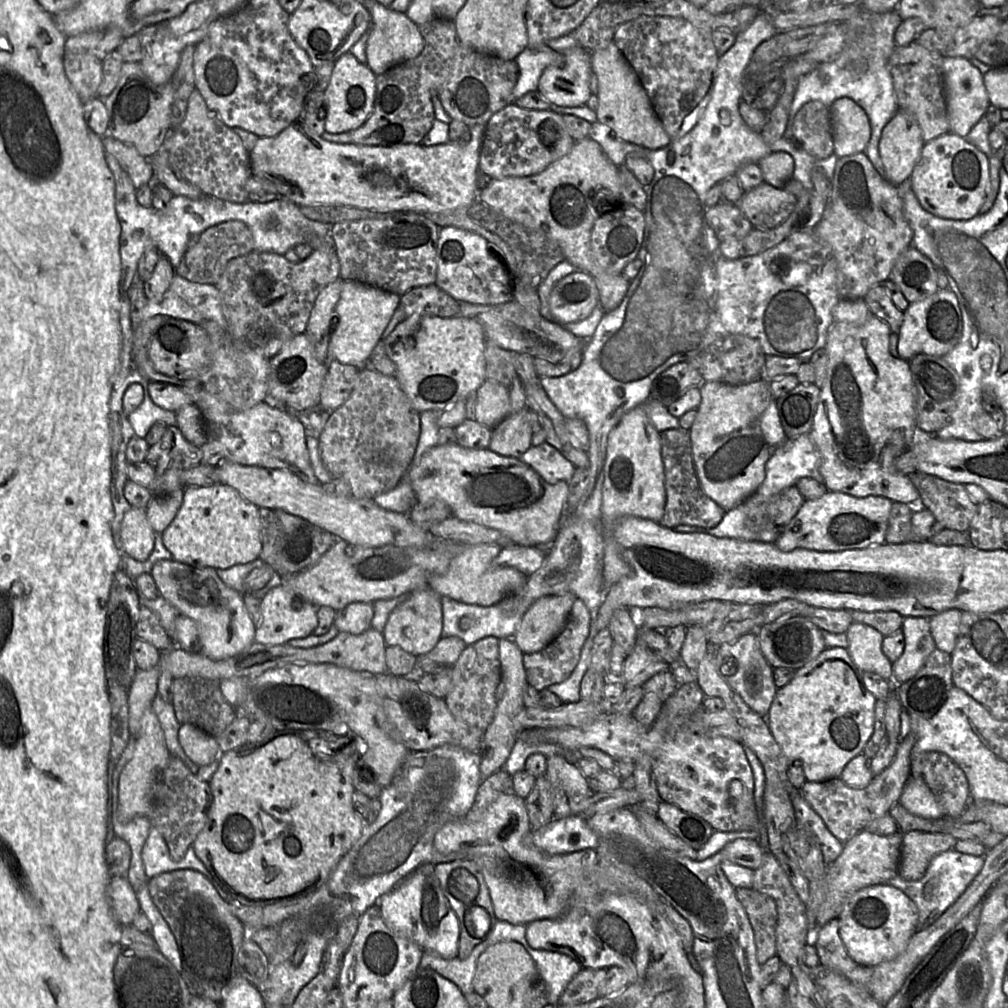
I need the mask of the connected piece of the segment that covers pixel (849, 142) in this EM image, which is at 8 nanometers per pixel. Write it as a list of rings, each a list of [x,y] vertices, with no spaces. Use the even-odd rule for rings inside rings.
[[[842,97],[830,106],[834,154],[839,157],[864,153],[871,127],[864,109],[854,100]]]

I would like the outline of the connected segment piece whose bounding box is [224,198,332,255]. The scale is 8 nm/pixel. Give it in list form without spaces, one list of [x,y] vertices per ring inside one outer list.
[[[277,198],[269,202],[247,201],[235,203],[224,200],[224,217],[244,222],[251,230],[255,240],[255,250],[285,255],[296,245],[306,243],[308,234],[317,234],[320,238],[331,238],[332,224],[311,220],[305,217],[300,206],[286,198]]]

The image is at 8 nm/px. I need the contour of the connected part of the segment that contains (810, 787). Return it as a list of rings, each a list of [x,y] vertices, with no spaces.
[[[909,732],[897,744],[890,765],[875,775],[864,788],[853,788],[839,778],[821,782],[806,781],[801,794],[810,807],[822,818],[829,831],[843,844],[862,831],[872,820],[883,816],[899,801],[905,784],[911,777],[910,755],[916,743],[916,736]]]

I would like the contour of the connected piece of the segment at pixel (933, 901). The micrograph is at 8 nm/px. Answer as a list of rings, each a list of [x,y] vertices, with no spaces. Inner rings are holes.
[[[954,849],[934,856],[924,876],[916,881],[903,879],[899,874],[886,882],[904,892],[918,906],[925,905],[930,914],[940,918],[966,891],[985,863],[985,855],[974,856]]]

